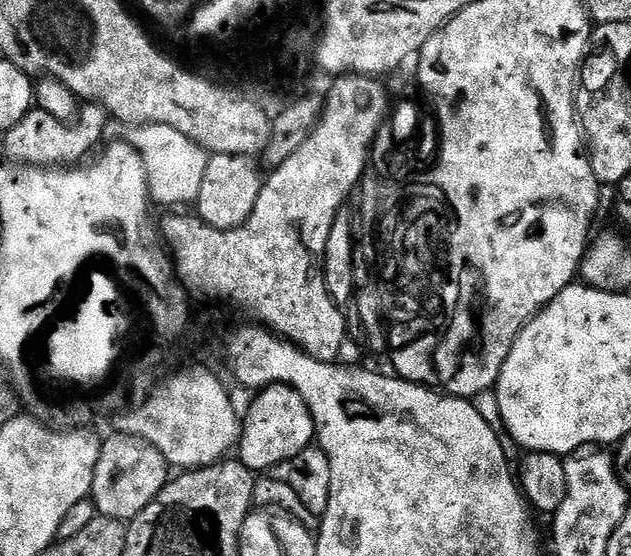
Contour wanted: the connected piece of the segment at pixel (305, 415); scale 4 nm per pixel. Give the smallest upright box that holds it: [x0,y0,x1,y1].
[237,384,316,474]

